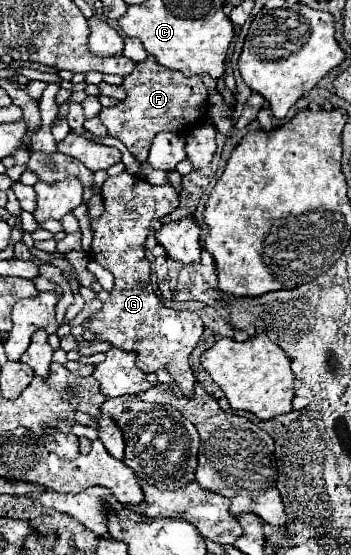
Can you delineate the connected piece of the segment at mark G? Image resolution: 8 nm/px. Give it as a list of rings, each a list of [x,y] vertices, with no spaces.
[[[127,172],[117,178],[107,178],[101,196],[105,212],[91,222],[95,232],[91,258],[115,276],[115,286],[109,292],[108,302],[99,312],[89,316],[83,326],[99,340],[113,344],[115,348],[135,352],[139,356],[139,368],[145,374],[161,368],[167,370],[183,396],[193,398],[195,378],[189,366],[189,356],[203,334],[203,320],[197,312],[177,312],[159,302],[149,284],[149,262],[145,258],[145,240],[151,232],[153,220],[171,214],[179,206],[179,196],[171,184],[151,186]]]

